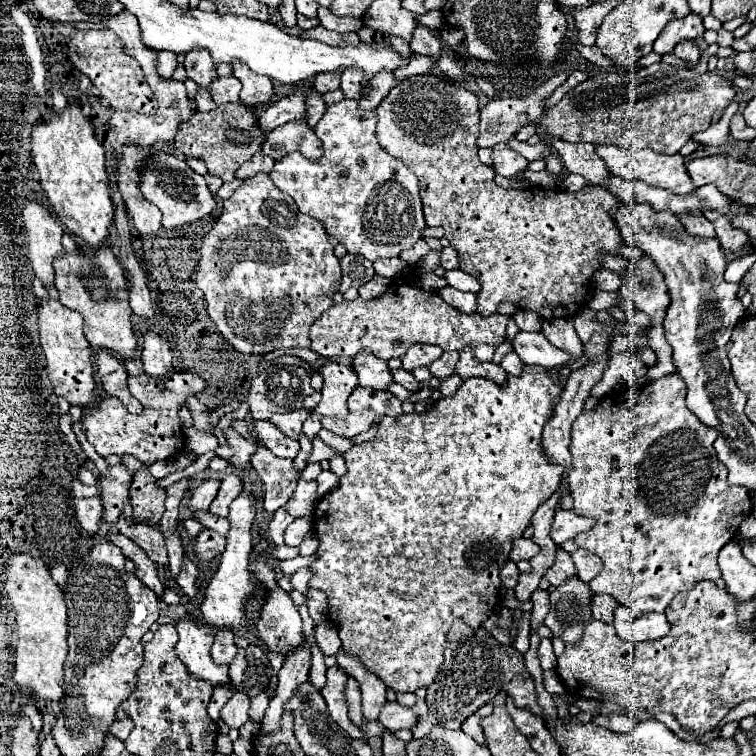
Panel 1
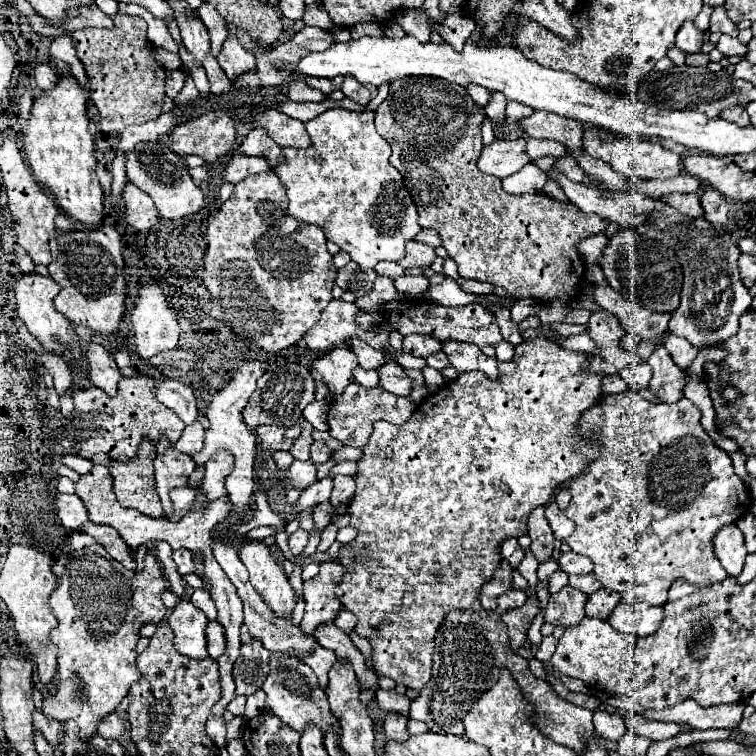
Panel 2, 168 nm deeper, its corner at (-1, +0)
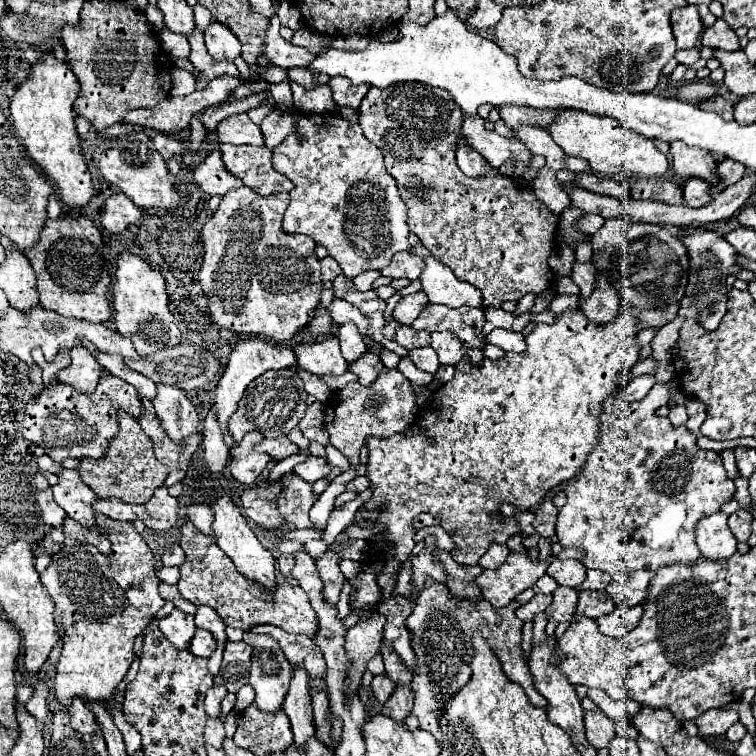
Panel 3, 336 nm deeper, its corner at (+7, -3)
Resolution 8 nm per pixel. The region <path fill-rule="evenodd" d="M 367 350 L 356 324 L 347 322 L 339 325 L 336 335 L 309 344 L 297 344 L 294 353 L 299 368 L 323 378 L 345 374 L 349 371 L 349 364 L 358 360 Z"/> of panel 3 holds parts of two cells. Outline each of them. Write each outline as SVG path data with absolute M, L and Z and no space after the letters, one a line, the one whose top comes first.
M347 322L339 325L336 335L342 356L348 364L354 363L367 352L367 344L363 342L363 337L358 333L356 324Z
M337 335L323 337L313 343L299 343L294 348L297 366L302 370L323 378L340 376L349 371L349 364L342 356Z

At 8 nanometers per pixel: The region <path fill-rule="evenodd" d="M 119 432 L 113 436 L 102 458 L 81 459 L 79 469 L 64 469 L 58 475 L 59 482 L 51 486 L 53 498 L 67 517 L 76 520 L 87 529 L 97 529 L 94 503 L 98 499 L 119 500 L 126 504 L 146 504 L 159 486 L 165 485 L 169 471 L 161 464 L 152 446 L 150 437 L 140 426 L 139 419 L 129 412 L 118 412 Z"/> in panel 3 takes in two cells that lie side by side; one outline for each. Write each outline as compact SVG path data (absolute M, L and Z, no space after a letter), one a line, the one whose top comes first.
M118 412L119 432L113 436L102 458L81 459L79 475L92 490L97 493L98 499L119 500L126 504L146 504L159 486L165 485L169 471L161 464L152 446L150 437L140 426L139 419L129 412Z
M64 469L58 475L59 482L51 486L53 498L67 517L76 520L87 529L97 529L94 503L98 495L82 480L78 469Z

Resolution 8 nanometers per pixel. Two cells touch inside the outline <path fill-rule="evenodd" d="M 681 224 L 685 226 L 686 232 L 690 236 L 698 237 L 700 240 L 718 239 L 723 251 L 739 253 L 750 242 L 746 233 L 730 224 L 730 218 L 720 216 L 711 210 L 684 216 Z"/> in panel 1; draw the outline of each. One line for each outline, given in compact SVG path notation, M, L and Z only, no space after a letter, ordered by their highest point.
M708 210L703 212L704 217L712 223L716 233L716 239L718 239L723 251L731 251L731 253L739 253L741 249L747 247L747 243L750 242L746 233L741 232L741 229L737 229L730 224L730 218L727 216L720 216L714 211Z
M696 212L695 215L684 216L681 219L681 224L685 226L686 232L690 236L698 237L700 240L716 238L714 226L704 217L703 212Z

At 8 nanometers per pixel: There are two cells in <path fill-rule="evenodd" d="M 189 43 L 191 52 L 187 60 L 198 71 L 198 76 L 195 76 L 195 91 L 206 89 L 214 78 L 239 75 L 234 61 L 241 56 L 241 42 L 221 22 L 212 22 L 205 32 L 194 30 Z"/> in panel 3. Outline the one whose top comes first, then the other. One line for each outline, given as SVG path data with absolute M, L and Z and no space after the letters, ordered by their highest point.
M212 22L203 34L208 54L214 60L234 62L241 56L240 40L221 22Z
M196 29L194 32L191 32L189 43L191 52L187 60L190 60L190 63L194 65L194 69L198 71L198 76L195 76L195 91L206 89L214 78L225 75L239 75L239 70L237 70L234 62L214 60L208 54L204 34L200 30Z

